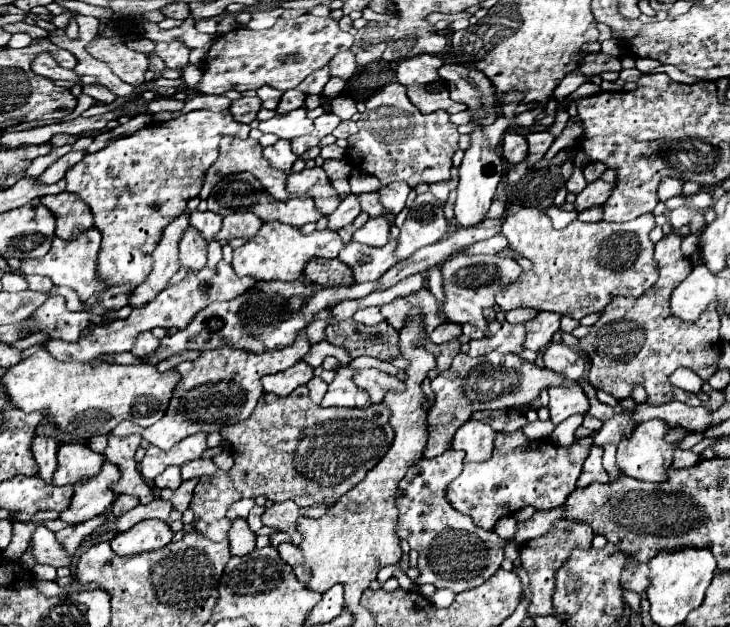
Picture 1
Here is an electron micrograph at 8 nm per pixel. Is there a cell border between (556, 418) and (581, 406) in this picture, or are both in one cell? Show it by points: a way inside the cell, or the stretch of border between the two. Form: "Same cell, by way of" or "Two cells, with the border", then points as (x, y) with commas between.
Same cell, by way of (568, 411)

